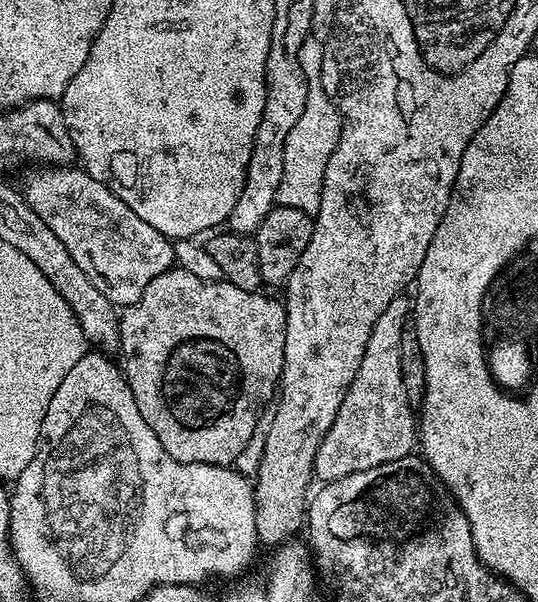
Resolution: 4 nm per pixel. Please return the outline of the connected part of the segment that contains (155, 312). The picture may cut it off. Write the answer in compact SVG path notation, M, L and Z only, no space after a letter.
M173 267L152 280L133 305L123 306L118 364L146 427L158 435L166 455L182 463L231 466L251 443L264 404L273 400L281 384L286 351L285 306L262 294L242 291L225 280L203 281Z

